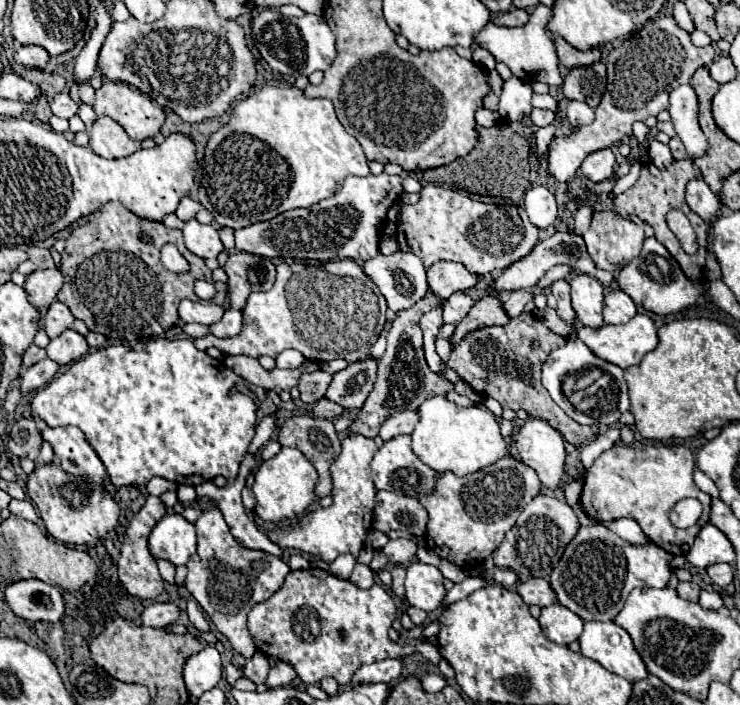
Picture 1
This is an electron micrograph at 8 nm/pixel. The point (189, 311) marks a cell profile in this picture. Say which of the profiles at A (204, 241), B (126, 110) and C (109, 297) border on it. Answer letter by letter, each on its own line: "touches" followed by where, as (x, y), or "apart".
A: apart
B: apart
C: touches (180, 302)

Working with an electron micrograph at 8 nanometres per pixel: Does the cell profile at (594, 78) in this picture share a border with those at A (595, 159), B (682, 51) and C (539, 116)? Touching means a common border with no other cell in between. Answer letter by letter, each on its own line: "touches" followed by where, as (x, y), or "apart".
A: apart
B: touches (605, 85)
C: apart

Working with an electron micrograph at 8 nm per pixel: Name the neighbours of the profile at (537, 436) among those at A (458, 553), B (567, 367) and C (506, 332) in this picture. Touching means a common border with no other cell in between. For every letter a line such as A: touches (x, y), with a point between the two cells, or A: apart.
A: touches (529, 467)
B: apart
C: touches (550, 425)

